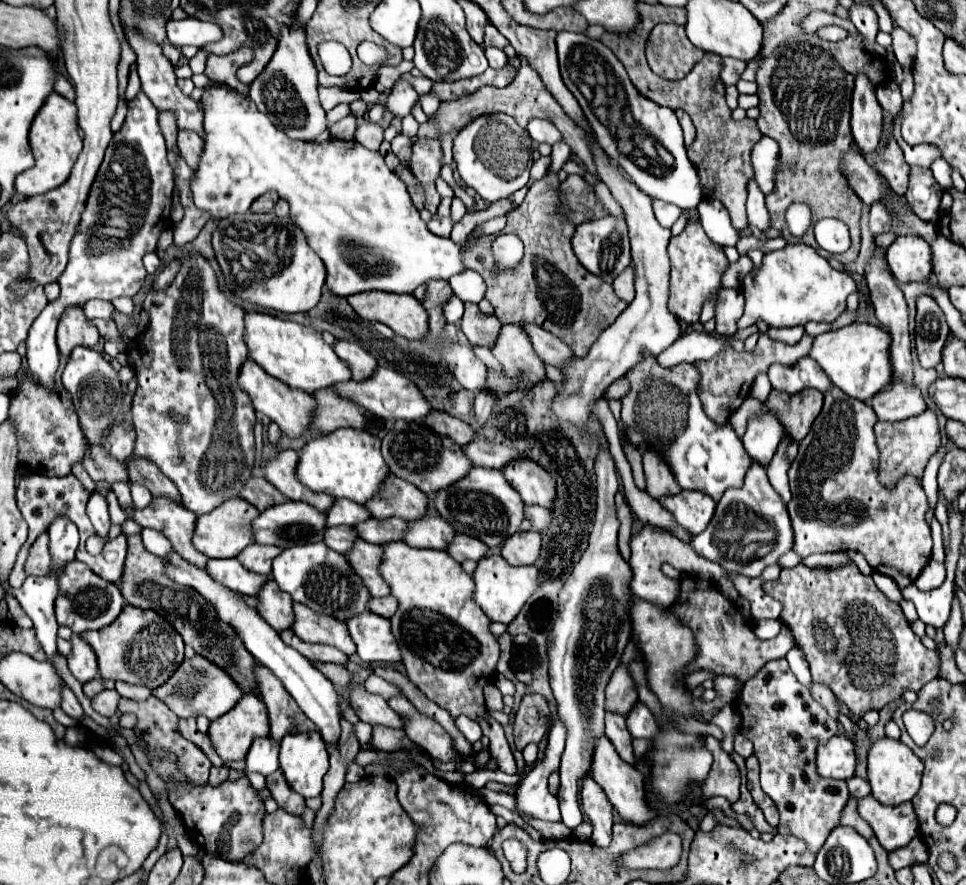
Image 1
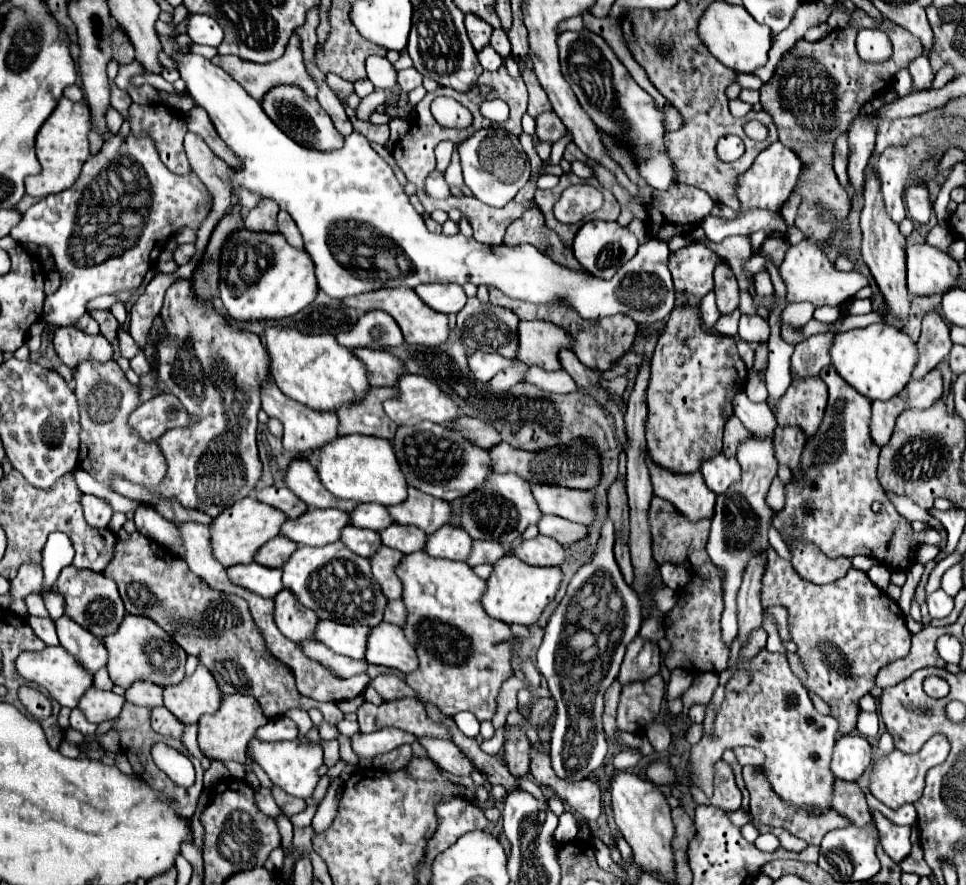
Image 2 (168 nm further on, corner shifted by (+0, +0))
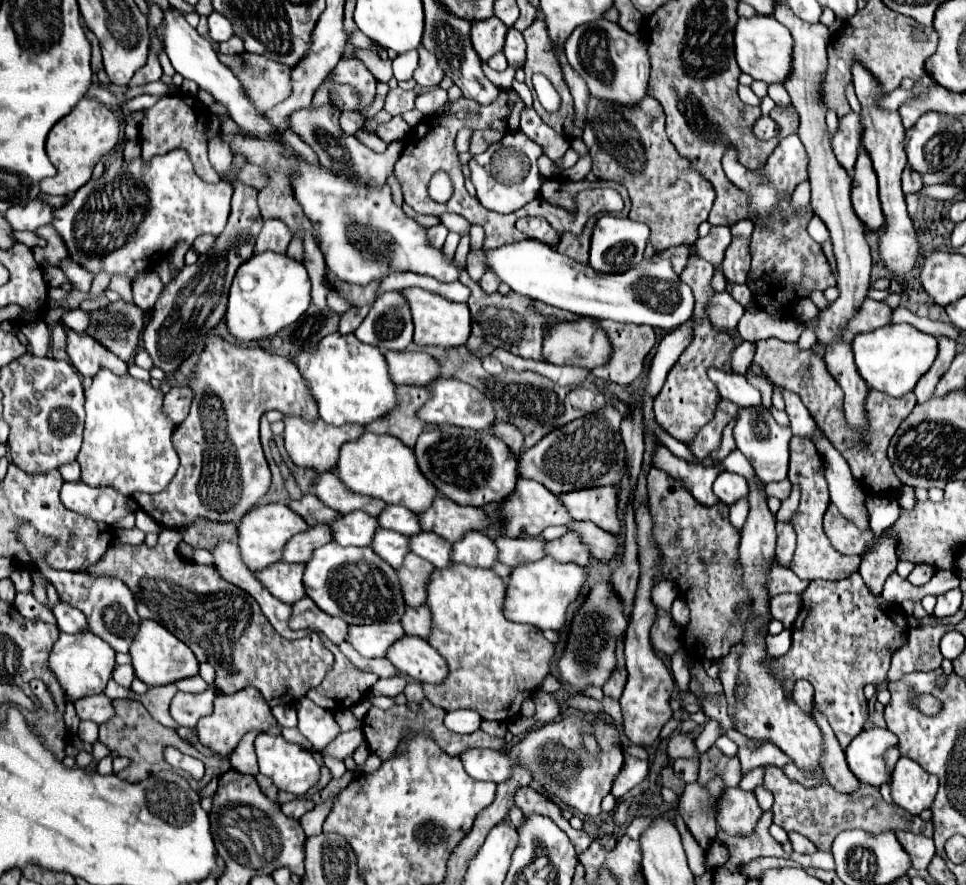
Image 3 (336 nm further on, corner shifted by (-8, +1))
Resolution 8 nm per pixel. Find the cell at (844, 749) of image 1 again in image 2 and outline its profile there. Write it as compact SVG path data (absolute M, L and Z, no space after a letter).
M842 735L838 737L830 761L830 771L836 779L856 781L868 767L872 759L872 749L862 735Z

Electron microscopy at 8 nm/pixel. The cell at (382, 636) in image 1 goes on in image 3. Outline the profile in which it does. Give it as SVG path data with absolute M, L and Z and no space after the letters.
M404 636L396 642L386 658L404 674L422 684L440 684L450 672L446 660L426 640L418 636Z

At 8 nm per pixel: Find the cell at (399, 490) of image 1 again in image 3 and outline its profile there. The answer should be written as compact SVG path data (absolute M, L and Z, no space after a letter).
M436 496L434 504L420 514L422 530L428 530L442 536L448 542L458 542L462 534L470 530L484 530L488 526L488 518L482 508L458 506L450 502L446 496Z

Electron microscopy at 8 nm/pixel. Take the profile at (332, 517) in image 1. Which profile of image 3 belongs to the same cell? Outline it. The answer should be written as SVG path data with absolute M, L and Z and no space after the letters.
M386 506L382 514L378 516L378 522L382 528L400 532L404 536L414 536L422 532L418 516L412 510L402 508L402 506Z

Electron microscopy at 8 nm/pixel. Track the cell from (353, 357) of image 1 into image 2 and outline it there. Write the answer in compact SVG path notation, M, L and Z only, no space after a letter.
M358 347L352 353L366 365L368 383L372 387L394 385L396 379L400 377L400 373L402 373L402 363L394 355L390 355L388 351Z

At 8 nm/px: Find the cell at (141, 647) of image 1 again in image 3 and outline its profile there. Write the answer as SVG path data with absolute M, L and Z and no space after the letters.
M142 620L140 632L134 638L134 644L130 646L130 656L132 656L132 666L136 676L148 686L162 686L198 674L198 660L194 658L194 652L184 642L174 638L174 634L170 634L158 622Z

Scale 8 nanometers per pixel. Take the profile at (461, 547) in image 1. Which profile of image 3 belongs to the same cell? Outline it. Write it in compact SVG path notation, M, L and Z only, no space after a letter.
M498 538L496 546L500 550L500 562L512 568L542 560L546 556L544 540L540 538Z

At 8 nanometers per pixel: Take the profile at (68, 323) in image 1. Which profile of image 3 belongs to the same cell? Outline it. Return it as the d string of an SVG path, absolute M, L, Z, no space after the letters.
M66 330L68 334L68 356L74 364L74 368L84 376L84 378L94 378L98 370L108 368L118 376L128 374L126 362L122 362L116 354L112 354L108 348L98 344L92 336L80 334L74 330Z

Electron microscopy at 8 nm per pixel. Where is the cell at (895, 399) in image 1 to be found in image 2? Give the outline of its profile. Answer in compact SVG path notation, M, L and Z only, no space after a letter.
M938 369L922 377L922 381L912 379L906 387L906 409L928 409L942 395L942 373Z

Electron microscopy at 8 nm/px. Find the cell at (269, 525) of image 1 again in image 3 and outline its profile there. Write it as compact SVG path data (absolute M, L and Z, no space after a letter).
M360 510L340 516L330 526L334 540L342 546L370 546L370 542L374 542L374 530L380 528L374 516Z

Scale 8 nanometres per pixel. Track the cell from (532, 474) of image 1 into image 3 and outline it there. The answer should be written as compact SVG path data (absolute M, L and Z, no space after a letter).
M614 486L574 490L558 498L568 508L574 520L594 522L596 526L600 526L602 530L610 534L620 532L620 520L616 512L618 510L618 490Z

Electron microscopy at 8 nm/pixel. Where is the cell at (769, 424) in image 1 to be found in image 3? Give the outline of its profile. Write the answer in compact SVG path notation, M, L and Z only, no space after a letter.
M712 368L708 372L708 378L714 382L722 398L732 400L740 408L744 406L760 406L760 392L748 382L744 374L726 374L718 368Z

